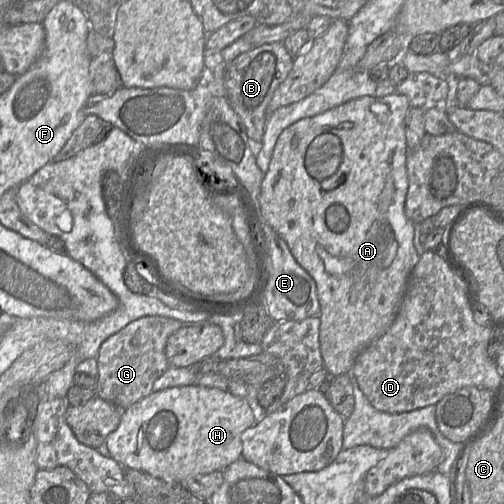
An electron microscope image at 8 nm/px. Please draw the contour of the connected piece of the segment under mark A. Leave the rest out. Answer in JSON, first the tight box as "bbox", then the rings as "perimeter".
{"bbox":[259,93,419,376],"perimeter":[[[397,93],[383,97],[362,96],[349,100],[313,117],[304,118],[284,129],[273,149],[269,168],[264,174],[259,195],[260,215],[287,243],[298,262],[316,283],[320,306],[319,343],[323,367],[333,376],[351,372],[357,355],[372,341],[378,339],[393,323],[403,299],[408,277],[419,260],[413,245],[414,228],[405,215],[404,205],[408,191],[406,159],[408,148],[404,131],[405,114],[410,107],[407,96]]]}

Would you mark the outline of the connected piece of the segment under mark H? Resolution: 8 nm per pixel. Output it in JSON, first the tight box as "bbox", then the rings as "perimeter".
{"bbox":[104,385,256,483],"perimeter":[[[199,385],[152,392],[122,411],[118,428],[104,442],[110,456],[124,468],[137,469],[175,483],[196,475],[223,471],[240,459],[241,434],[256,423],[246,399]]]}

